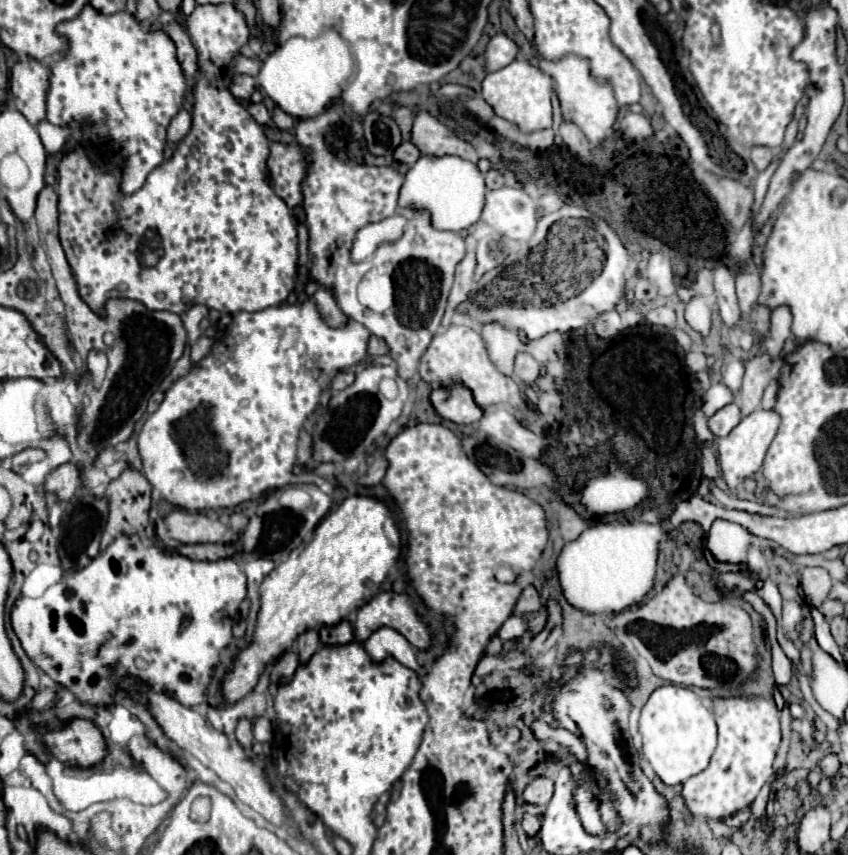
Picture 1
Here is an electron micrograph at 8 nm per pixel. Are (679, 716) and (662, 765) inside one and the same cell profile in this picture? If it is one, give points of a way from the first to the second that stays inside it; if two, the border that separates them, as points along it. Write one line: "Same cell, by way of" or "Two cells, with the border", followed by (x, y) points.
Same cell, by way of (666, 739)

